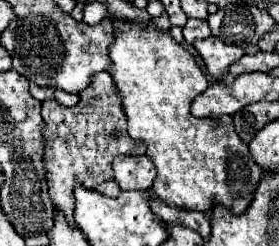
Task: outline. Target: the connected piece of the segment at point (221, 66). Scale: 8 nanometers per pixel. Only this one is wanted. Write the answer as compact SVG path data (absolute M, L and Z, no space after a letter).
M207 37L207 39L201 39L201 41L195 41L193 47L197 49L197 53L201 55L205 67L209 69L209 75L213 79L221 79L221 75L225 75L227 67L231 63L235 63L237 59L241 59L245 55L243 47L237 47L237 45L229 45L217 37Z

